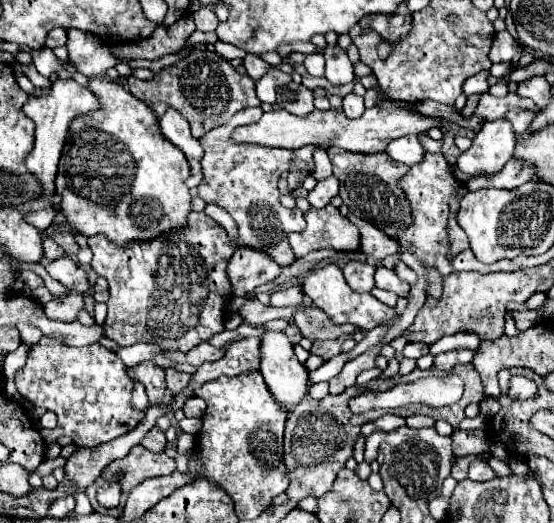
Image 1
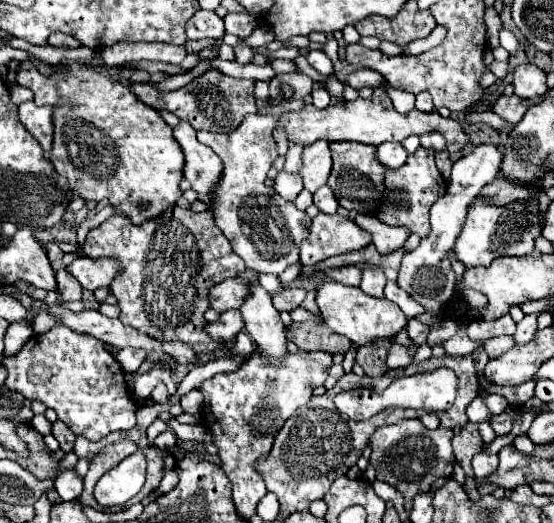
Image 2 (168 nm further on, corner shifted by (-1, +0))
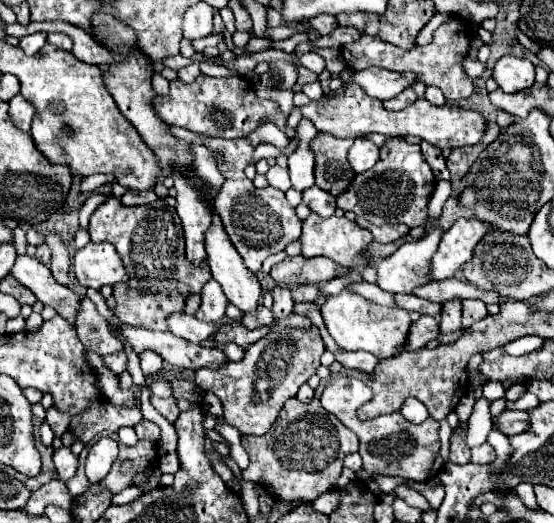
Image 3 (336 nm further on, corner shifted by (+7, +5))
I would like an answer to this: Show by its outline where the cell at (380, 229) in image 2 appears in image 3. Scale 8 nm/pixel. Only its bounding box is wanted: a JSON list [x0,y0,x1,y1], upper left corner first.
[356,218,410,242]

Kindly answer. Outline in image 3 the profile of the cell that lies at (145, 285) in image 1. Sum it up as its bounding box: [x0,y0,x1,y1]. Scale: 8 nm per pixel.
[88,196,212,330]

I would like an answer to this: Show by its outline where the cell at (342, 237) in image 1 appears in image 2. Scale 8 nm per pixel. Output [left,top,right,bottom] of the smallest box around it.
[300,213,370,265]

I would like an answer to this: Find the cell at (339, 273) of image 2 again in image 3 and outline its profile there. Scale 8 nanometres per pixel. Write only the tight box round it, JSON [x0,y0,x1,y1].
[270,256,336,284]

